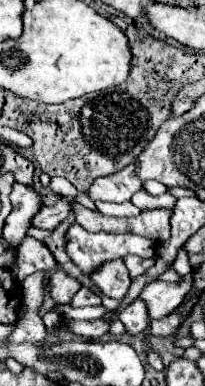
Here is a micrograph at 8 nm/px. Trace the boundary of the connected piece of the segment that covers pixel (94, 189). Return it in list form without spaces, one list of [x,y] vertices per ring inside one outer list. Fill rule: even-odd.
[[[132,161],[128,167],[124,167],[118,173],[112,173],[108,177],[98,177],[92,187],[88,189],[88,195],[92,201],[114,201],[122,203],[128,201],[136,191],[142,189],[142,181],[136,175],[136,161]]]

